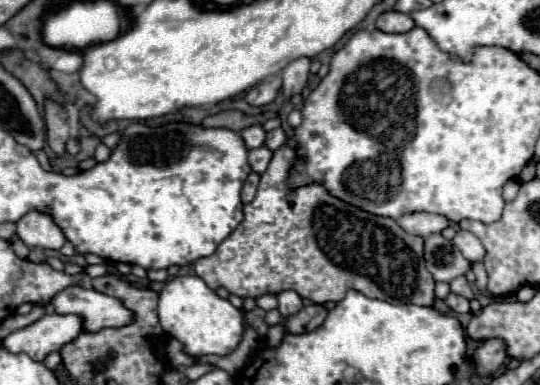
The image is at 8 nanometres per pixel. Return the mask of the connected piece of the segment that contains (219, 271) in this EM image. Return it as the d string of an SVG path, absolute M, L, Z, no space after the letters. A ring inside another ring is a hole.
M281 146L273 152L267 170L261 174L255 198L243 206L243 222L219 244L219 248L207 256L199 258L193 268L195 274L211 288L227 288L239 298L259 298L263 294L279 294L283 290L295 290L301 298L315 304L339 302L345 298L347 290L359 290L369 298L379 298L391 304L419 304L433 306L435 280L425 268L423 260L423 238L407 234L397 220L367 214L351 204L333 198L323 184L311 184L299 190L287 190L287 174L295 160L295 148ZM287 196L293 198L293 206Z

